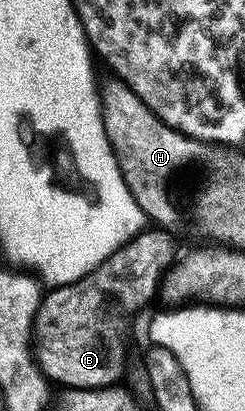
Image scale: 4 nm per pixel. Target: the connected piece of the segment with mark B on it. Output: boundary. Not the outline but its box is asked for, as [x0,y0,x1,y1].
[34,230,175,390]

